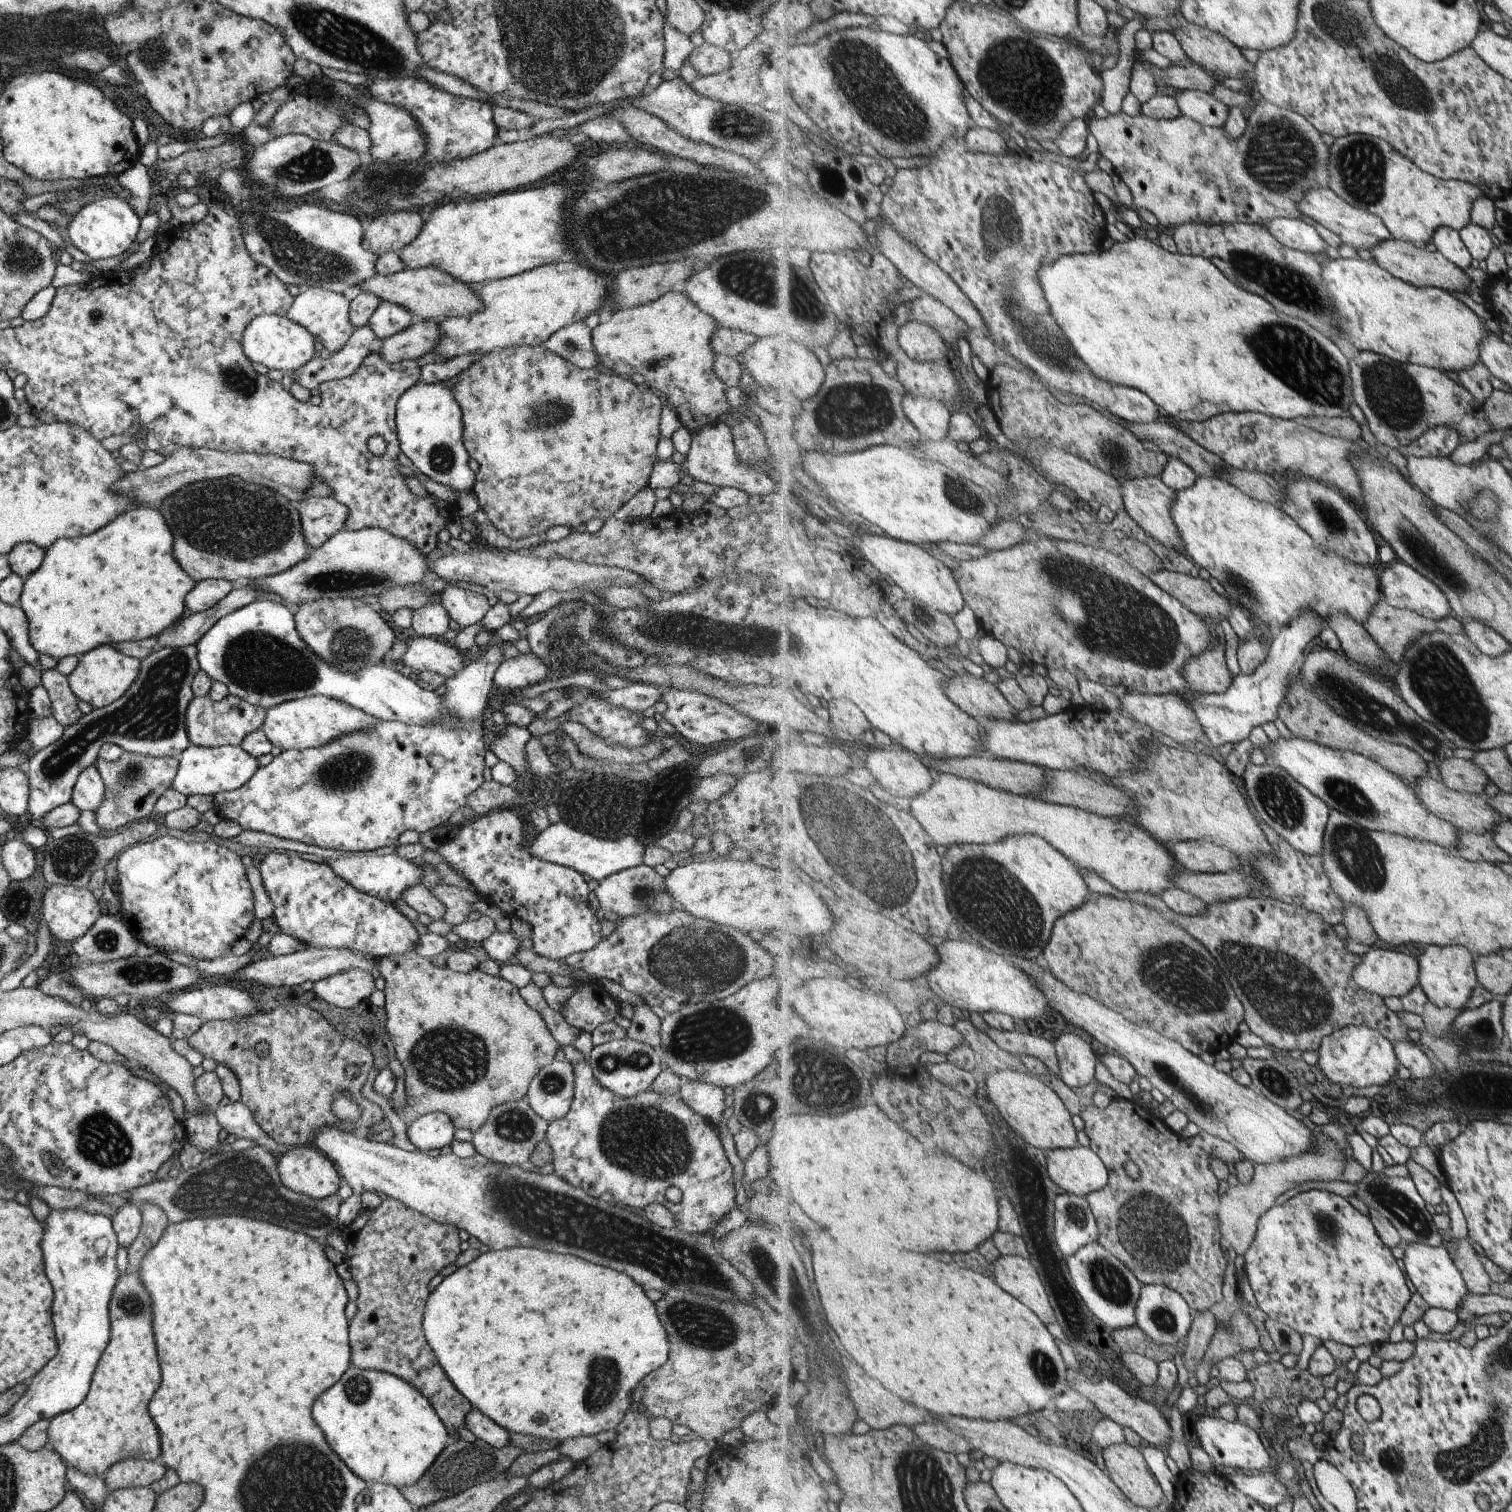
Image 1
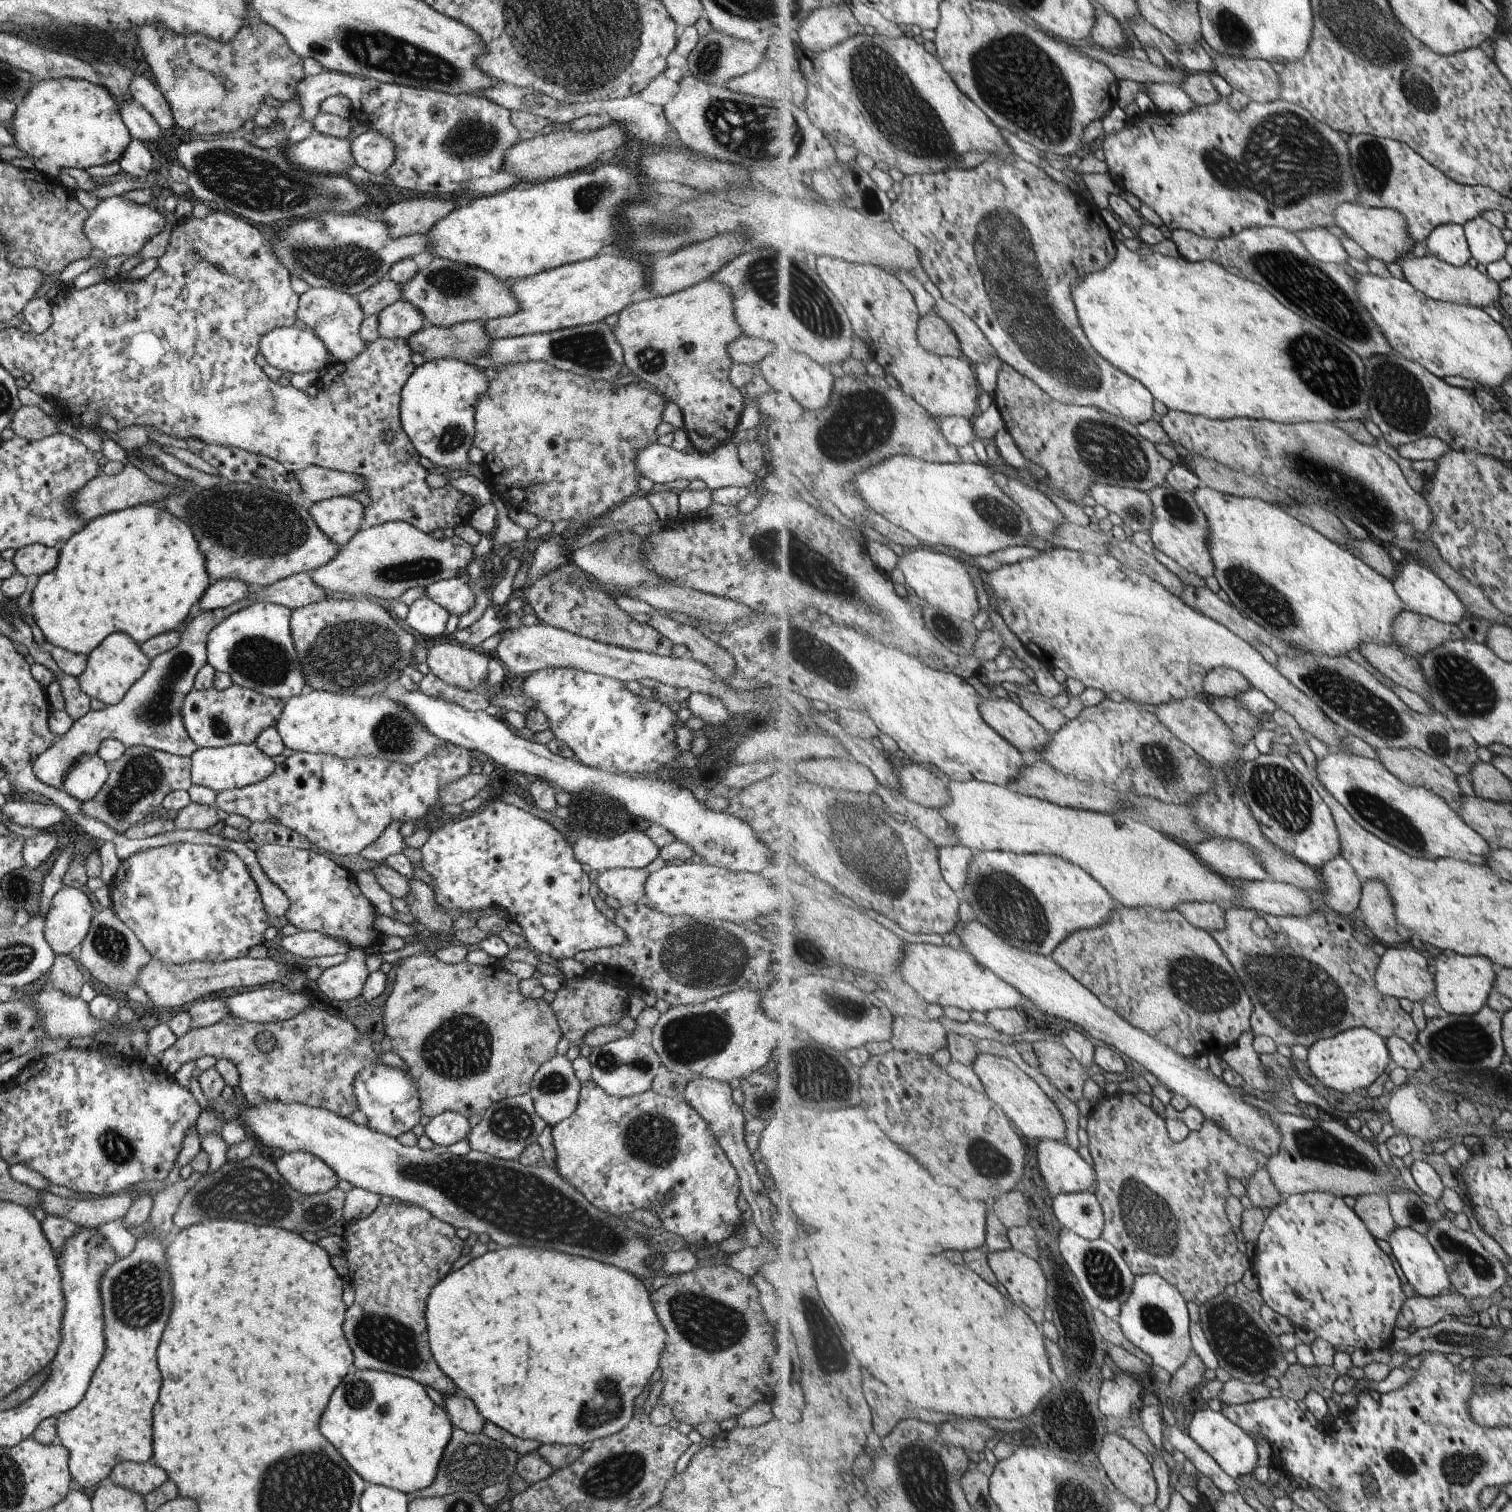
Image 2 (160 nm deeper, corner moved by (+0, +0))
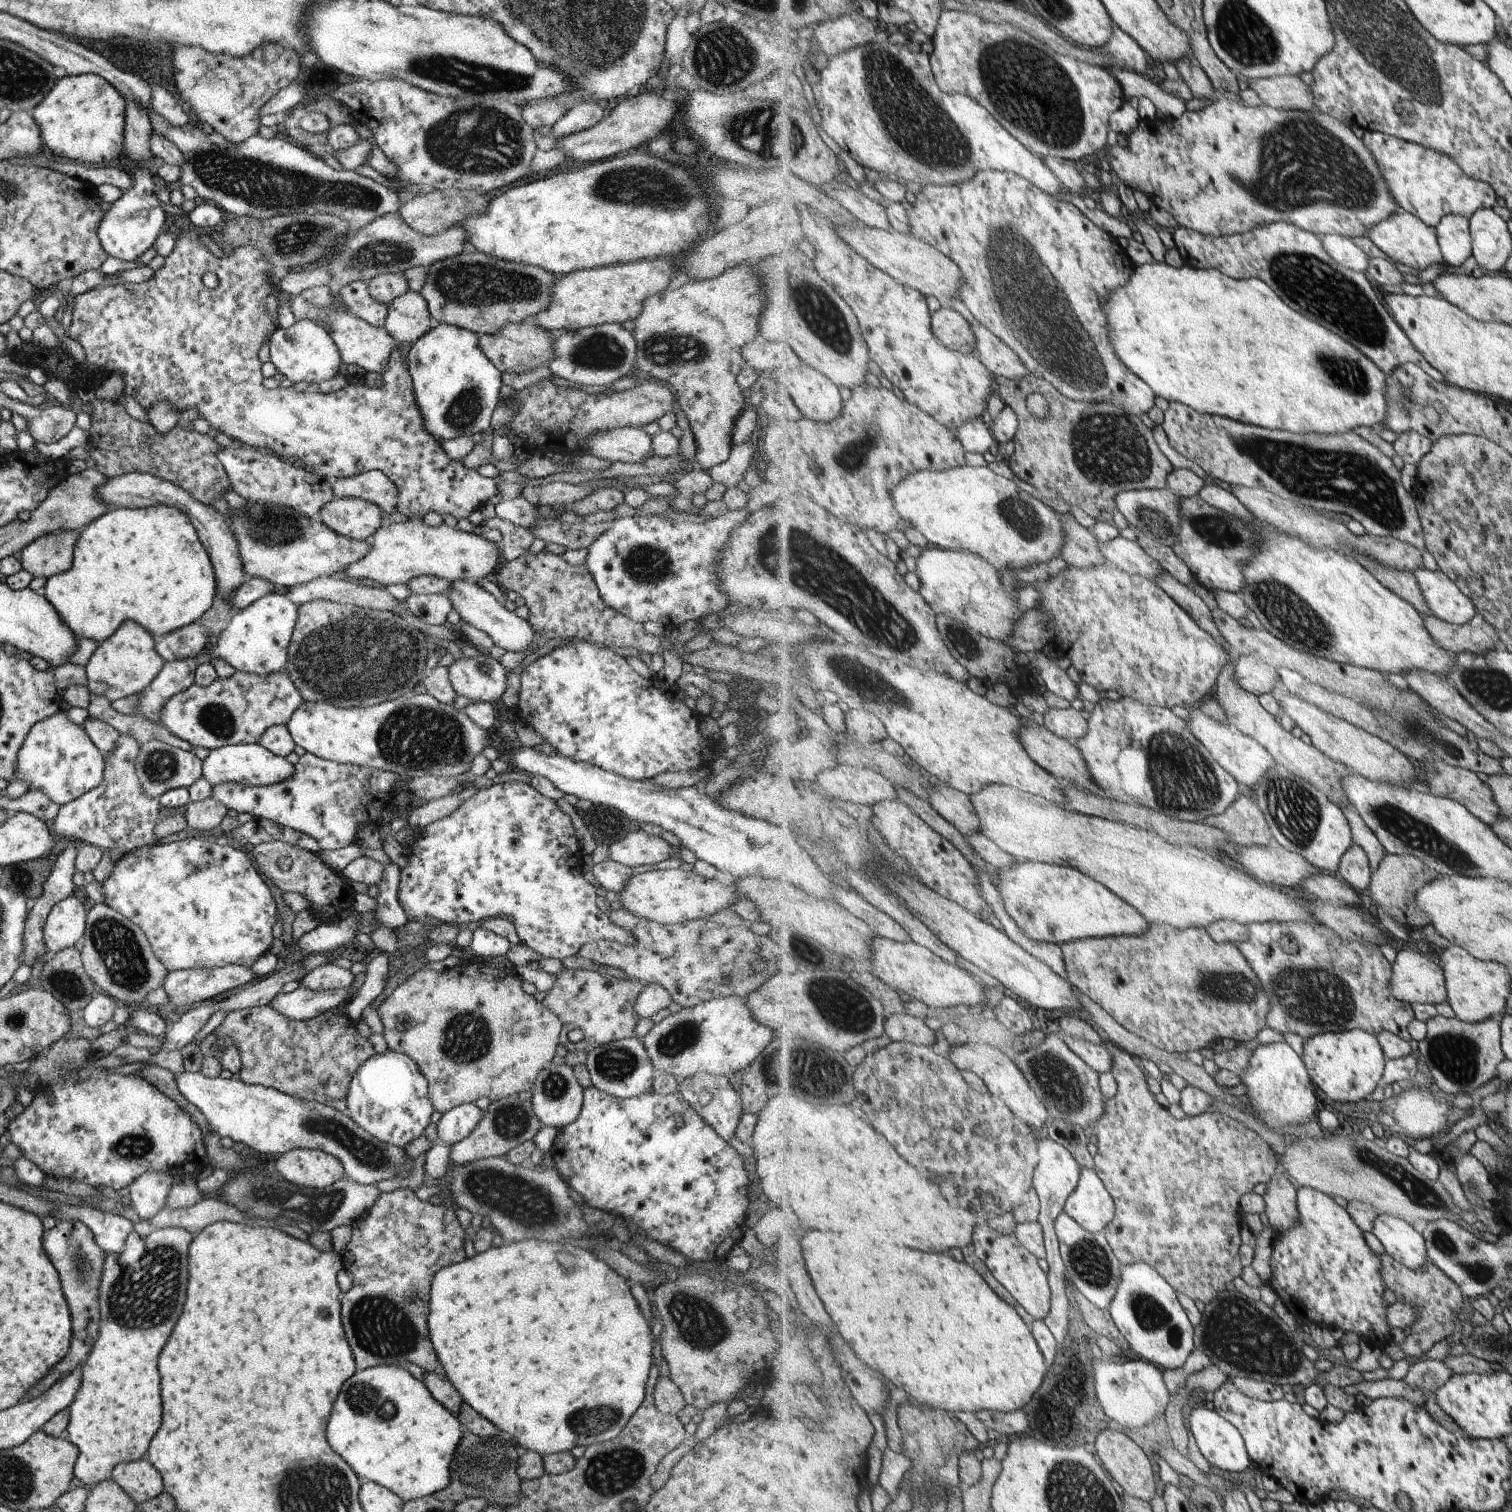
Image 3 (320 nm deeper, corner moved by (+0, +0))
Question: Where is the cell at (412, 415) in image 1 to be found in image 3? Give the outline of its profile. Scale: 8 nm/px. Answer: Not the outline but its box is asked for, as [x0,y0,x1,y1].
[405,323,501,442]

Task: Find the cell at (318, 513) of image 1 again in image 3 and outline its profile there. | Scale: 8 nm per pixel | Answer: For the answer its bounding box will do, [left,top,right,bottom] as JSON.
[318,497,382,540]

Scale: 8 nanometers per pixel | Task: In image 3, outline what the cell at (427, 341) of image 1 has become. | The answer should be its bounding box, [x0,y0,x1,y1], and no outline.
[478,320,554,374]

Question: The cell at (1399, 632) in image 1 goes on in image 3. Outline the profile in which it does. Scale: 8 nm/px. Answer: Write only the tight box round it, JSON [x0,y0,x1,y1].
[1423,613,1505,656]

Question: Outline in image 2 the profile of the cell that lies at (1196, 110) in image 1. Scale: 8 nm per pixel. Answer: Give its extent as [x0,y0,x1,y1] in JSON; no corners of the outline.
[1142,83,1198,114]

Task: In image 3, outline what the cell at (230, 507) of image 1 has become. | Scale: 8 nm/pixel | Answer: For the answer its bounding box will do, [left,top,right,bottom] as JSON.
[226,501,371,587]

